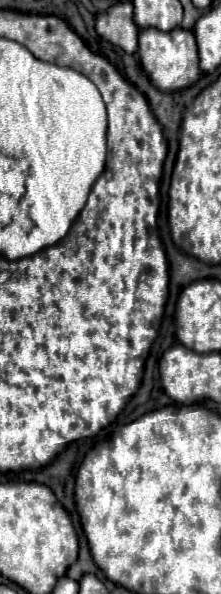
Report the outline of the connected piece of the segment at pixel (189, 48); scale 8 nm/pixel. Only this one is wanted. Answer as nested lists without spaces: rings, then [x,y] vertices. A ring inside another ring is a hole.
[[[156,28],[140,30],[138,58],[152,86],[156,86],[162,92],[176,92],[180,88],[188,88],[200,78],[196,40],[194,40],[194,34],[184,28],[174,28],[170,32],[160,32]]]

